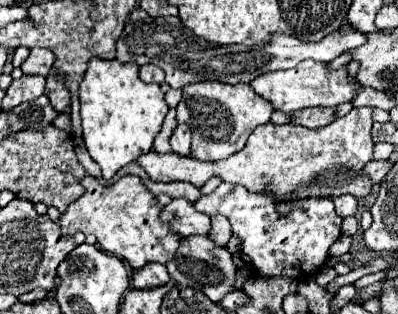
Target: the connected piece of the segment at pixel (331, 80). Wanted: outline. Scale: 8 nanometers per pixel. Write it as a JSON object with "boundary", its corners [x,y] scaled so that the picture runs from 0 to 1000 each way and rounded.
{"boundary":[[[784,188],[759,194],[739,220],[663,232],[663,239],[643,245],[643,258],[633,258],[628,271],[653,309],[678,322],[688,334],[688,347],[714,354],[714,360],[739,360],[739,354],[754,354],[769,341],[844,341],[854,328],[889,322],[894,303],[905,296],[905,283],[915,283],[899,264],[899,252],[879,252],[869,207],[854,220],[824,220],[819,201],[784,194]]]}

